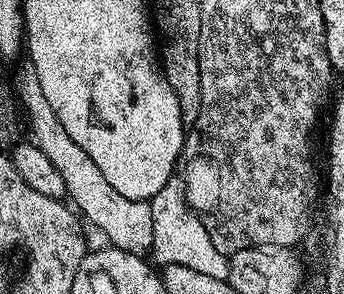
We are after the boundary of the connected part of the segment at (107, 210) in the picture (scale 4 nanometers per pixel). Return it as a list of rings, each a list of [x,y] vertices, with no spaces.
[[[30,65],[24,66],[24,71],[19,75],[17,99],[25,112],[26,126],[27,123],[31,126],[30,142],[35,143],[53,161],[54,168],[65,181],[67,195],[78,214],[88,224],[91,222],[107,238],[106,242],[110,246],[130,255],[146,256],[153,245],[153,209],[150,202],[121,197],[121,193],[117,193],[109,181],[105,181],[101,169],[93,165],[93,157],[89,157],[89,153],[85,153],[85,149],[81,149],[81,145],[77,145],[77,141],[65,133],[65,125],[61,125],[57,113],[53,113],[53,105],[49,105],[41,89],[41,81],[37,81],[37,73]]]

